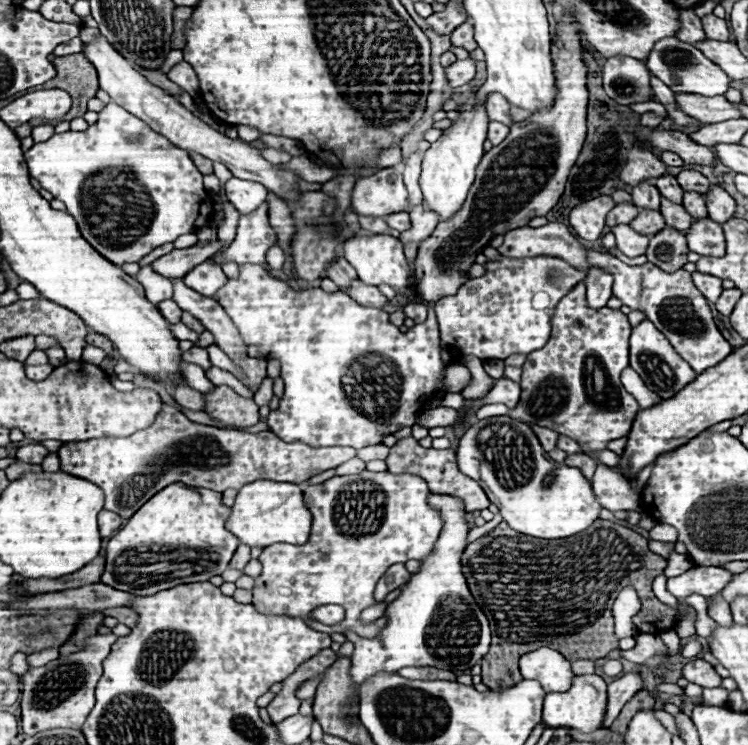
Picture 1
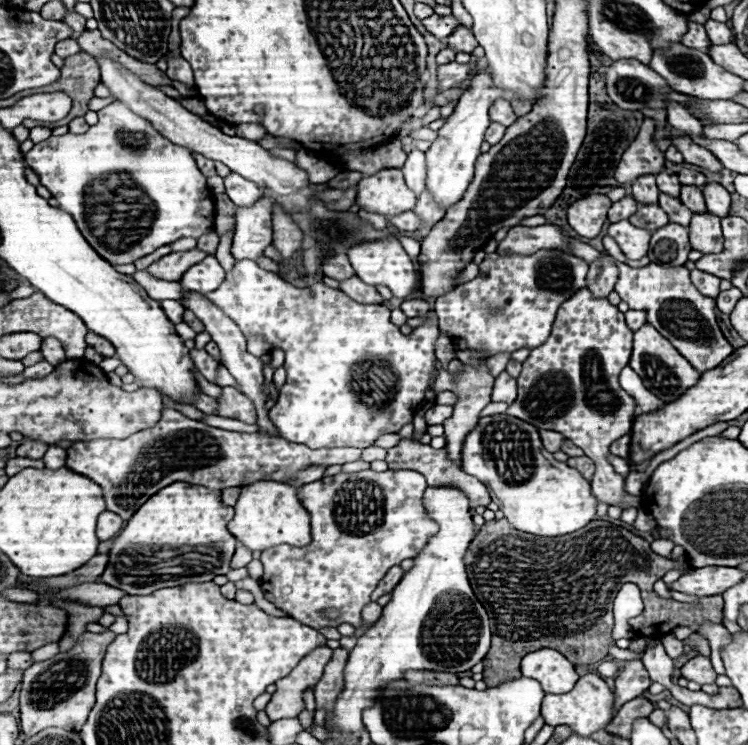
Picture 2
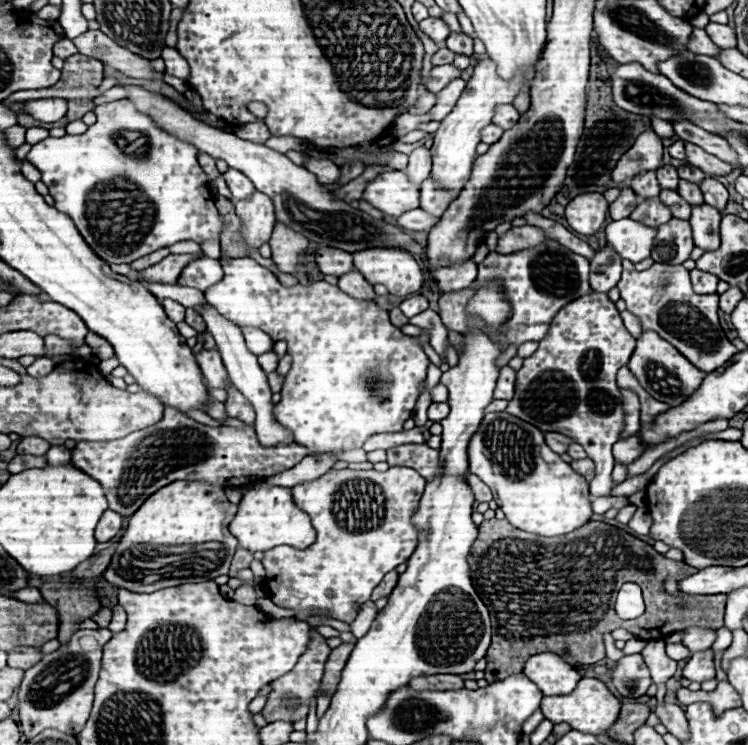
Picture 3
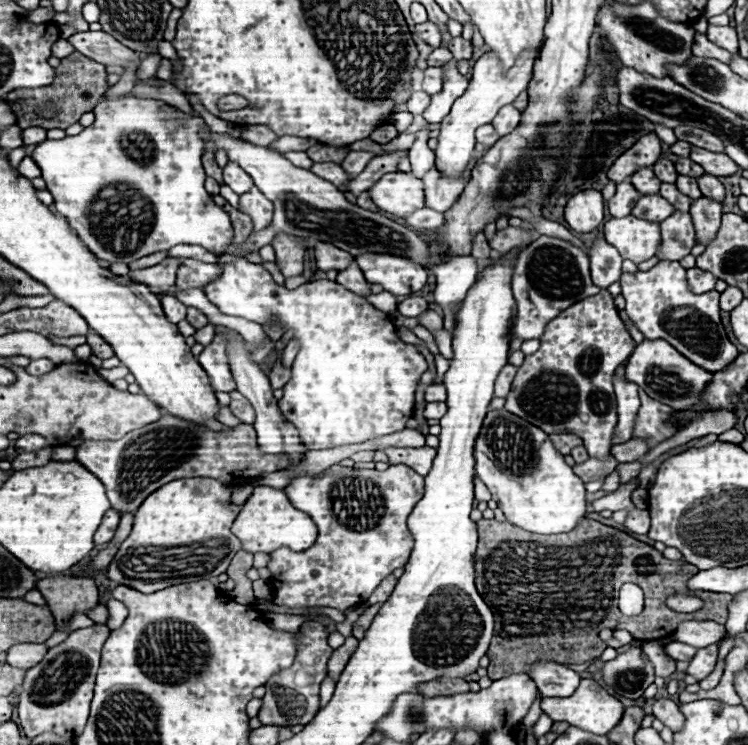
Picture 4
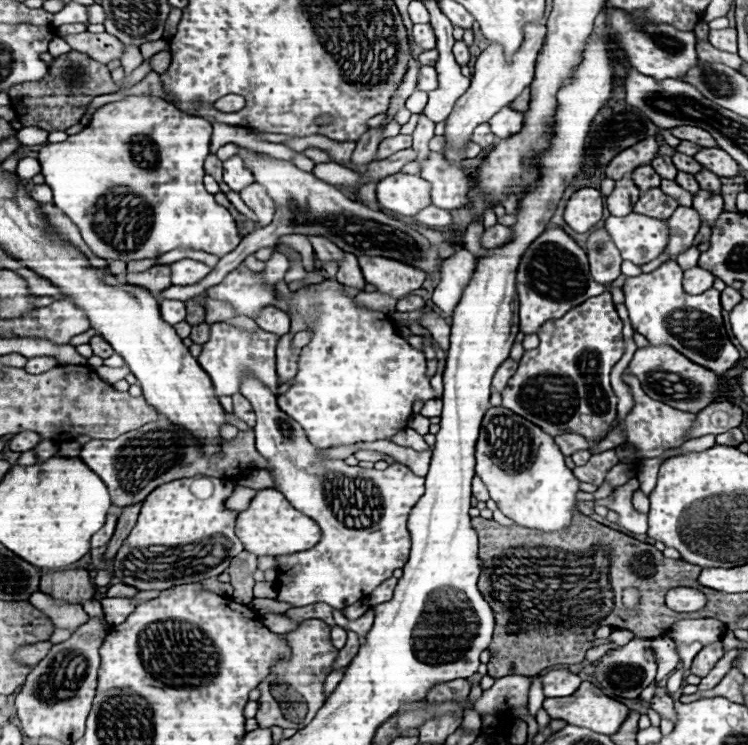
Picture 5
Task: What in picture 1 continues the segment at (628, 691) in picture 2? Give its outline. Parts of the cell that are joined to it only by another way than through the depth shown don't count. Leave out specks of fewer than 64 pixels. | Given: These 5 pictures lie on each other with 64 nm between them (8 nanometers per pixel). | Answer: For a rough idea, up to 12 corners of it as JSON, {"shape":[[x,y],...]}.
{"shape":[[632,672],[608,684],[602,726],[608,728],[622,706],[642,688]]}

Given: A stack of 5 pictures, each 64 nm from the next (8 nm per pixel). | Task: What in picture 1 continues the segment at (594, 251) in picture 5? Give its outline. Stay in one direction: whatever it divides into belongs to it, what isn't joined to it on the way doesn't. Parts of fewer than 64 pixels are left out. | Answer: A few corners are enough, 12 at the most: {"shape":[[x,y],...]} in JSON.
{"shape":[[592,268],[586,282],[586,300],[600,310],[612,296],[612,276]]}

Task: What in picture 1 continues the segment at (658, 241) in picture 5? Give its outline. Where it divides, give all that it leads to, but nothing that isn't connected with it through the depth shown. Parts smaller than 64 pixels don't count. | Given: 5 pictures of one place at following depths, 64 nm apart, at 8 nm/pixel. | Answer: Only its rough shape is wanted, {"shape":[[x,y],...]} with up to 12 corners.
{"shape":[[630,226],[612,228],[616,248],[628,258],[642,256],[648,236]]}

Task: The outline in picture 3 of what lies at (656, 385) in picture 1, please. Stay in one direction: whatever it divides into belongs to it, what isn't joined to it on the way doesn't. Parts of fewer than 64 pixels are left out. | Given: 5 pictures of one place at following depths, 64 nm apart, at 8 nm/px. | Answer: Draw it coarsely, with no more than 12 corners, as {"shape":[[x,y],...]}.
{"shape":[[652,330],[628,368],[668,406],[682,404],[706,372]]}

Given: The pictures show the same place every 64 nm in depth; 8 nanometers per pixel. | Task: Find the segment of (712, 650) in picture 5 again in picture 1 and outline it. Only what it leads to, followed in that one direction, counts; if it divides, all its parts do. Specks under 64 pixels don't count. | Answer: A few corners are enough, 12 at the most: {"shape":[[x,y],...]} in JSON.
{"shape":[[706,660],[686,664],[684,678],[702,688],[720,688],[722,676]]}

